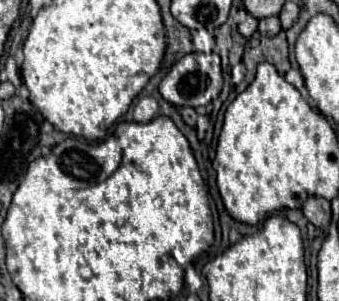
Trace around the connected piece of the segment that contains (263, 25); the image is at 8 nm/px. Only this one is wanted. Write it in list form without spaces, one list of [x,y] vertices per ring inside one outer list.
[[[266,17],[266,19],[260,19],[260,27],[258,27],[260,35],[268,35],[268,37],[274,37],[282,31],[282,25],[278,21],[278,17]]]

